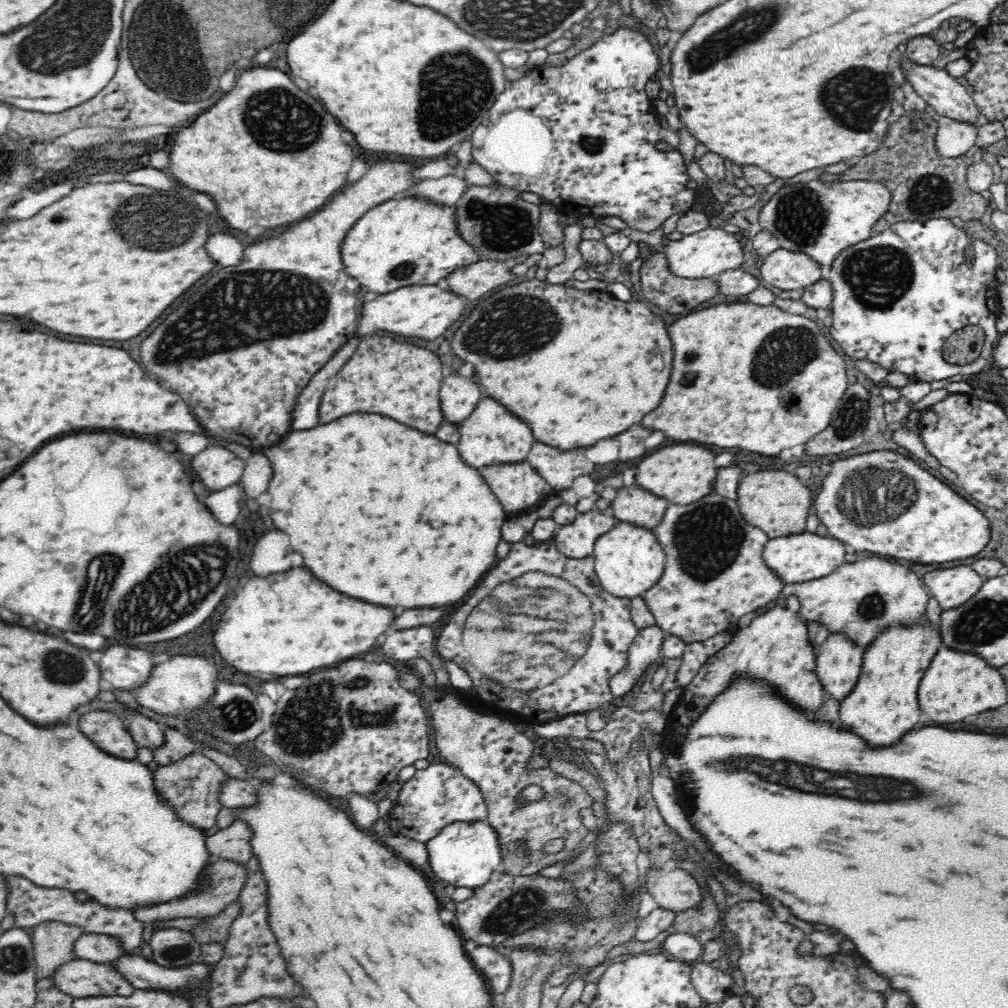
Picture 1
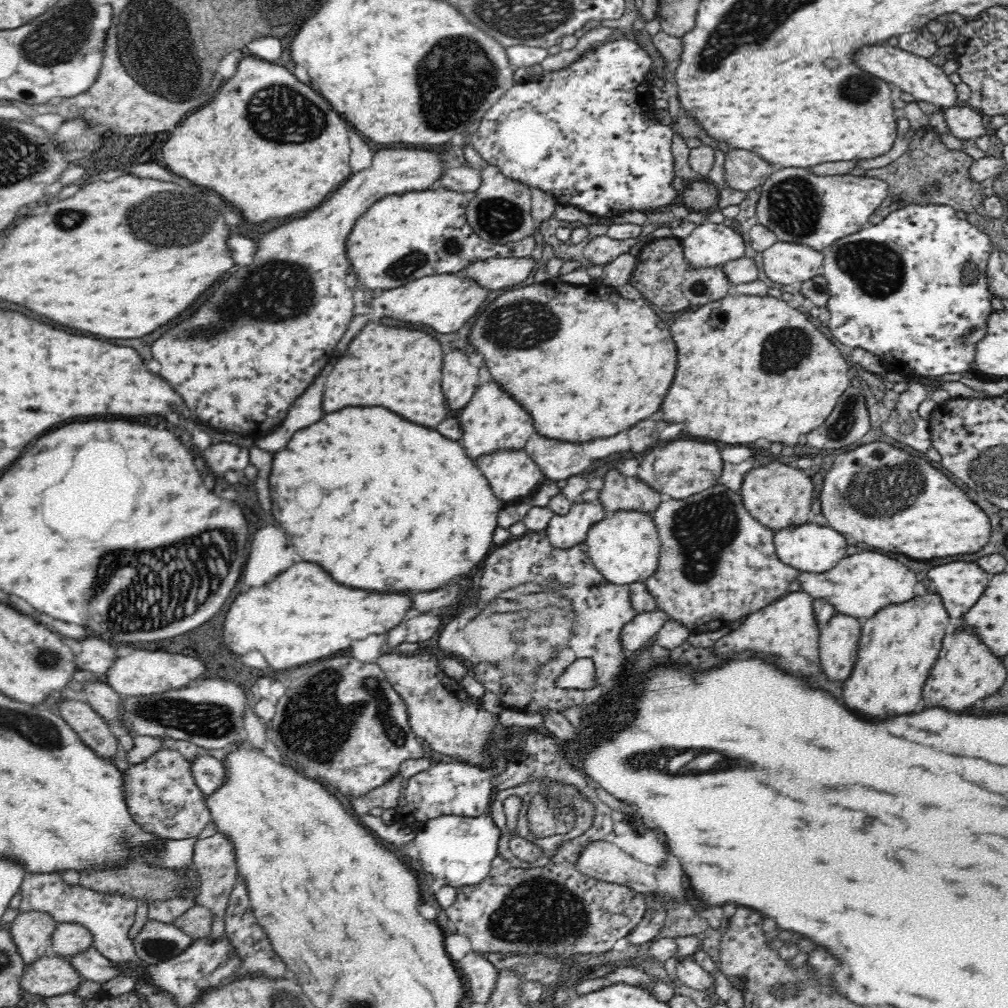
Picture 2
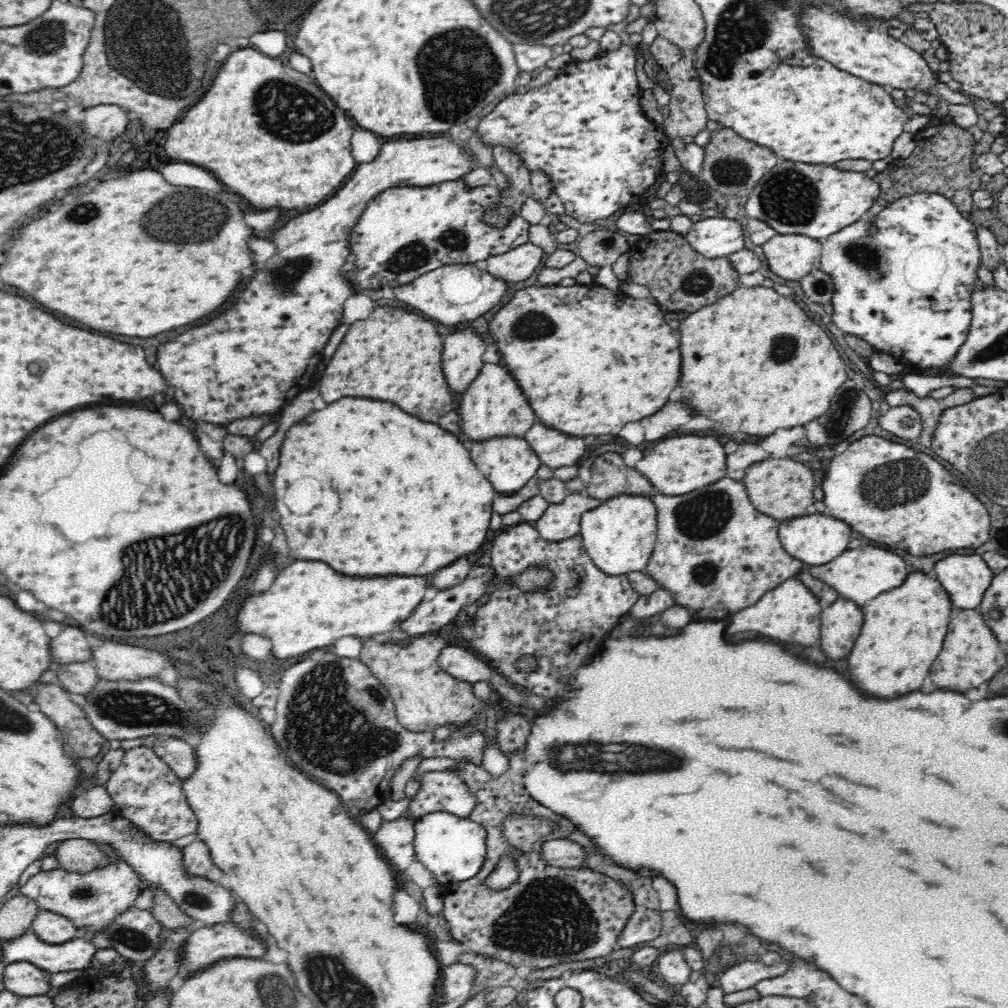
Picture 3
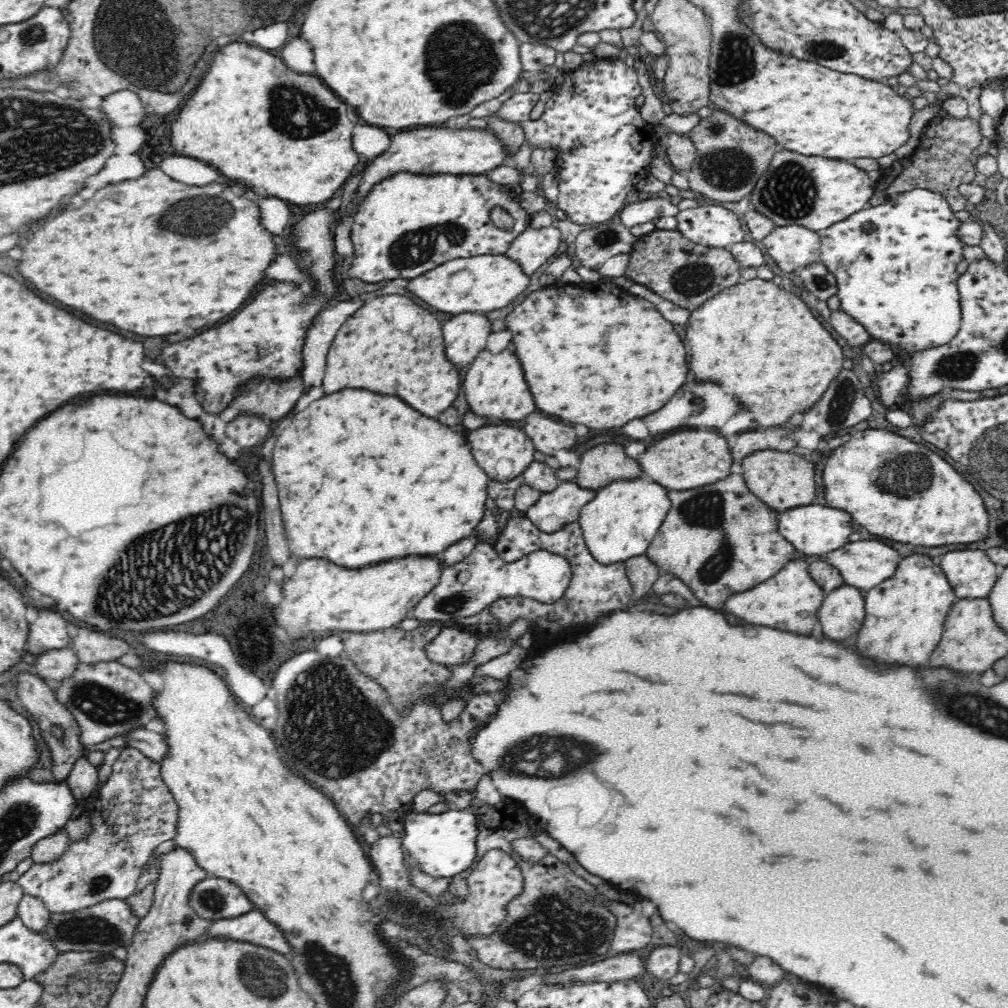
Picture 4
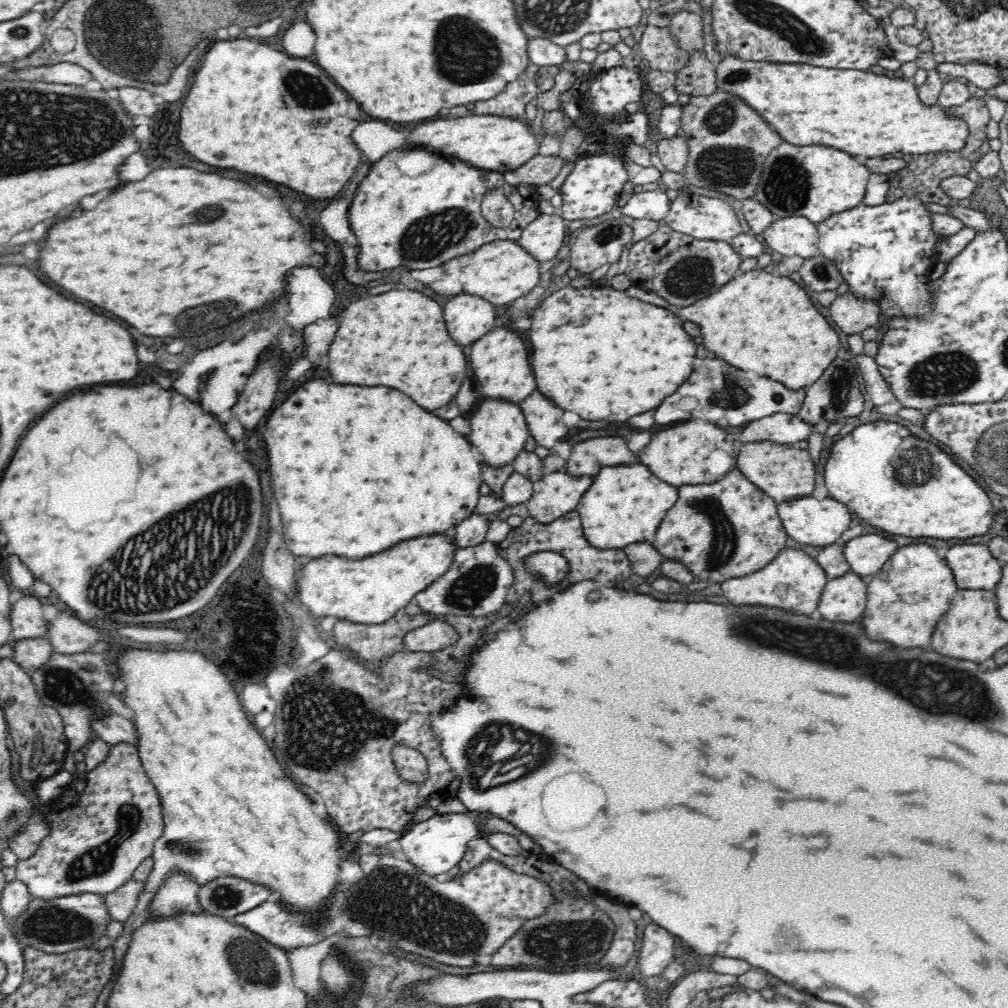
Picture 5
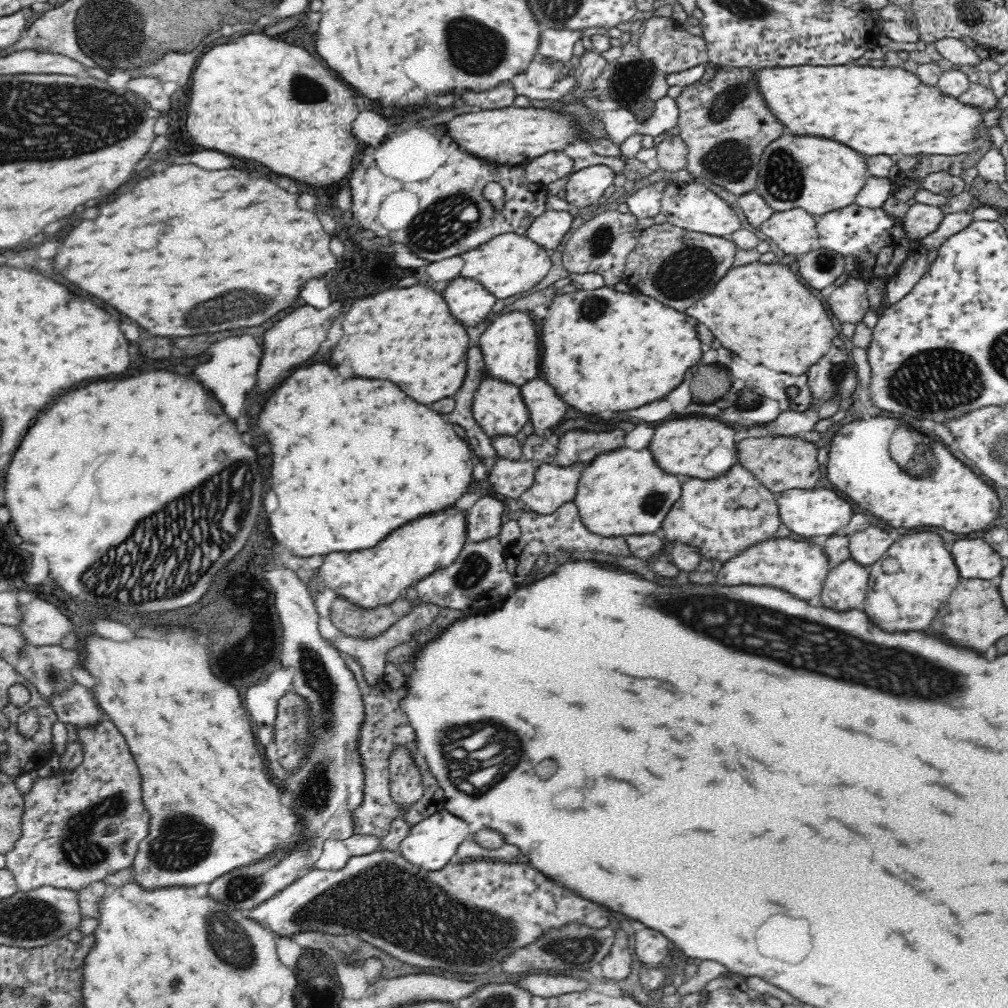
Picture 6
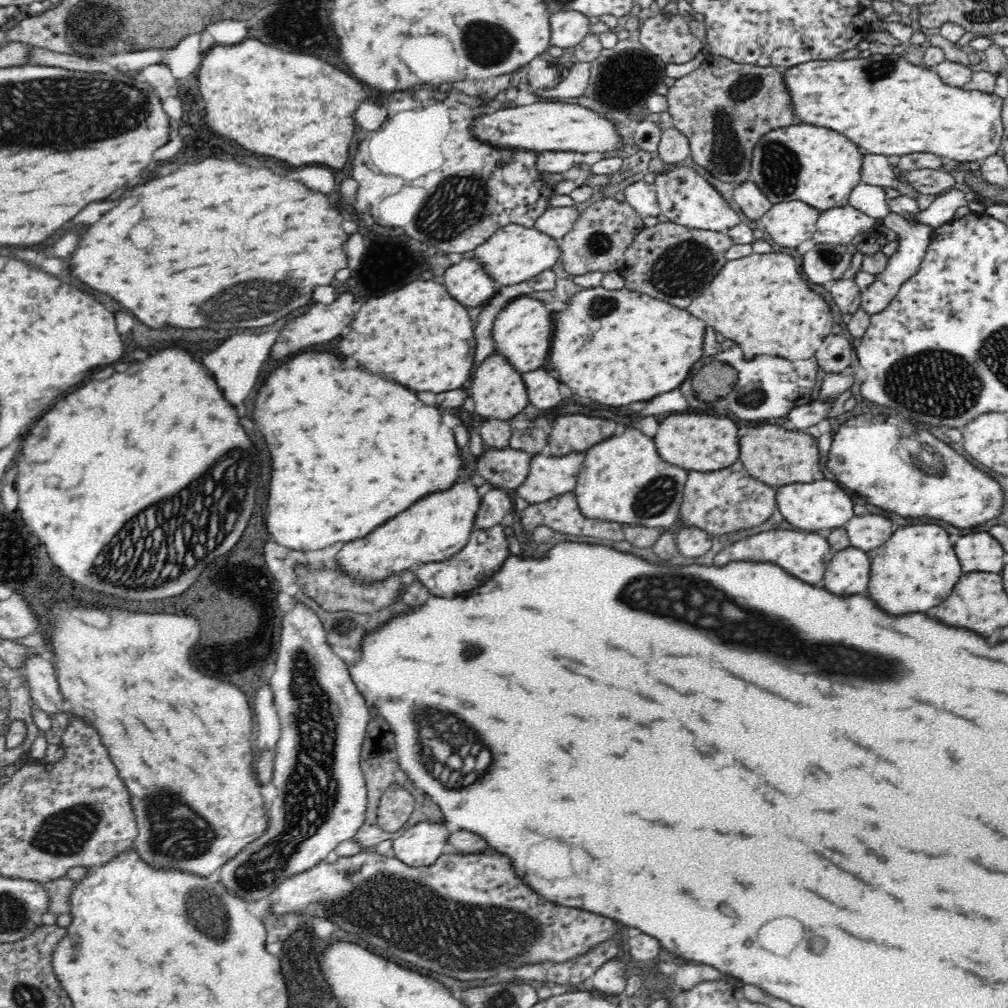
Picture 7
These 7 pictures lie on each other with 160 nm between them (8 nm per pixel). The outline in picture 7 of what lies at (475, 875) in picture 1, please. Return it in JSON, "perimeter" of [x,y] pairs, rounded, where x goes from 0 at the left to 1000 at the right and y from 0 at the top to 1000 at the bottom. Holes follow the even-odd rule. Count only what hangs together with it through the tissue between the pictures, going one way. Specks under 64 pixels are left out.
{"perimeter":[[[419,814],[408,819],[389,835],[391,850],[408,860],[423,860],[431,857],[443,844],[442,834],[447,824],[442,815]]]}

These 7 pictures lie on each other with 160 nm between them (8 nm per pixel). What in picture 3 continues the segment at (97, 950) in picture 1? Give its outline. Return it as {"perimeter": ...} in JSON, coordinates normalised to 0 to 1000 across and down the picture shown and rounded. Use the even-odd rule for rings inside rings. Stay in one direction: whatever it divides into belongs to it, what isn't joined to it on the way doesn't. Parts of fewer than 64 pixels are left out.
{"perimeter":[[[39,901],[30,914],[32,914],[30,921],[44,935],[60,937],[65,933],[75,932],[76,919],[69,912],[56,905]]]}

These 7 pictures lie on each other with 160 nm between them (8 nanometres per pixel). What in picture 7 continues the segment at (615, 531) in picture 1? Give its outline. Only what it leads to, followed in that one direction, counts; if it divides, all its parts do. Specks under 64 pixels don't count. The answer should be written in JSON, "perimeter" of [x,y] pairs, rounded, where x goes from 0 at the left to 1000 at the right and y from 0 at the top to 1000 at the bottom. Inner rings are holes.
{"perimeter":[[[621,425],[617,431],[611,431],[603,437],[585,442],[580,448],[580,454],[573,469],[570,482],[572,499],[582,514],[596,514],[617,520],[633,521],[649,524],[663,524],[673,516],[675,498],[679,492],[681,466],[661,460],[651,446],[651,440],[645,433],[639,433],[631,425]]]}

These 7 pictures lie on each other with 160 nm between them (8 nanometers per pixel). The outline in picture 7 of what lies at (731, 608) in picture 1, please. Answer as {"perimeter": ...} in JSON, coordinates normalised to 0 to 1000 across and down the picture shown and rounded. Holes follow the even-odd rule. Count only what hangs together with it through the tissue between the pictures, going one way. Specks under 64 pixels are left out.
{"perimeter":[[[736,458],[716,464],[712,468],[685,468],[681,478],[681,490],[675,504],[675,514],[681,522],[690,522],[705,532],[730,528],[734,524],[746,524],[760,518],[768,502],[771,502],[770,486],[748,476]]]}

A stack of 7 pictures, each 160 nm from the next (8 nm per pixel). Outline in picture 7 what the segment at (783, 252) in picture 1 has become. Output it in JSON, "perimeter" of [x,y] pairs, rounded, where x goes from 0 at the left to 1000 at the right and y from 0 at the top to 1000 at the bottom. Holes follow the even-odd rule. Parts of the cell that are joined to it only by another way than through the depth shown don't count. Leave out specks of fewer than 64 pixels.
{"perimeter":[[[780,198],[767,202],[752,221],[770,242],[790,246],[810,230],[813,209],[795,198]]]}

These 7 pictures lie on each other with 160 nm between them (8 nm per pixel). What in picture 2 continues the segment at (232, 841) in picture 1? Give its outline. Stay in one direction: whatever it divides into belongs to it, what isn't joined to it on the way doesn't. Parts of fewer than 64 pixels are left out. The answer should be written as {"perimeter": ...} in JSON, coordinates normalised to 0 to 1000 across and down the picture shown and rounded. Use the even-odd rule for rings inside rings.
{"perimeter":[[[212,827],[208,831],[195,833],[192,835],[192,843],[190,847],[190,861],[194,864],[194,868],[198,870],[198,879],[196,881],[196,898],[202,899],[210,904],[210,925],[211,931],[218,931],[223,927],[223,907],[228,888],[232,878],[235,876],[234,865],[234,848],[232,848],[232,840],[226,831],[220,827]]]}

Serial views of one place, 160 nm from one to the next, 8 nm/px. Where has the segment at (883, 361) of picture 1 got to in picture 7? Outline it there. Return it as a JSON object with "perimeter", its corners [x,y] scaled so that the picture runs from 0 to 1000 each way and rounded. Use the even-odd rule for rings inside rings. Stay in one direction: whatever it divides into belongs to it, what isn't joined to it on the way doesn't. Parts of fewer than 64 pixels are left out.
{"perimeter":[[[842,202],[836,205],[813,209],[810,230],[806,236],[809,241],[841,242],[853,230],[861,230],[871,218],[861,214]]]}

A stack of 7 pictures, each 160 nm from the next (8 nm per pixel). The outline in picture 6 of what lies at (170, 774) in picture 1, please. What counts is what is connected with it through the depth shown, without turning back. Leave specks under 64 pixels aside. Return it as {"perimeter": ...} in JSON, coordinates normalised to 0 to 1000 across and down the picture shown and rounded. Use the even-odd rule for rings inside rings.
{"perimeter":[[[104,713],[93,720],[73,719],[73,728],[82,745],[77,761],[71,766],[62,765],[54,771],[40,768],[33,780],[22,789],[22,828],[12,843],[4,847],[5,861],[14,868],[19,883],[34,883],[46,877],[73,884],[87,879],[89,875],[100,874],[107,867],[128,862],[137,843],[137,835],[148,827],[149,811],[141,797],[139,766],[121,727],[111,715]]]}

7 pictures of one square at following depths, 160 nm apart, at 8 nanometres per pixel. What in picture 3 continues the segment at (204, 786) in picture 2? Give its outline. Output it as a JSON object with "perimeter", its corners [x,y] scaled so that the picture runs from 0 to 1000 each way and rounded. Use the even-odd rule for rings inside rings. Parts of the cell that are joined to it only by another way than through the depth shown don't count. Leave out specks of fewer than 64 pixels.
{"perimeter":[[[157,731],[149,743],[159,751],[167,761],[176,768],[179,773],[185,773],[192,767],[194,761],[194,749],[192,741],[187,736],[169,731]]]}

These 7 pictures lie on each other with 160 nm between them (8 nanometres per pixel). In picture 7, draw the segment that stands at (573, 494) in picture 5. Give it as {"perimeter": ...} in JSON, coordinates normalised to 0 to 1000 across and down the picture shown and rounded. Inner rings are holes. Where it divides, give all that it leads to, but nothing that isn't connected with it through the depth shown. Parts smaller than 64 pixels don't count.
{"perimeter":[[[562,448],[560,452],[530,450],[526,452],[524,472],[512,488],[526,501],[546,496],[554,490],[570,486],[579,448]]]}

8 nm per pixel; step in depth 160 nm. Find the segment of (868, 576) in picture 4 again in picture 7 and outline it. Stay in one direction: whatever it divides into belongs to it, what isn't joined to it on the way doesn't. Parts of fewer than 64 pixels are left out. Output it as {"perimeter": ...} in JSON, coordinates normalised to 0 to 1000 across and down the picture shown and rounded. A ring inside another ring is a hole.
{"perimeter":[[[863,509],[845,512],[837,523],[844,542],[859,549],[875,542],[887,528],[887,522],[881,514]]]}

